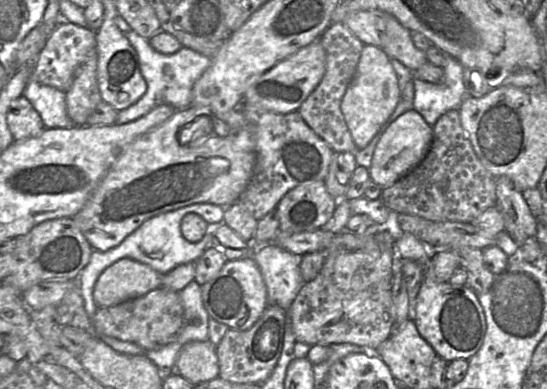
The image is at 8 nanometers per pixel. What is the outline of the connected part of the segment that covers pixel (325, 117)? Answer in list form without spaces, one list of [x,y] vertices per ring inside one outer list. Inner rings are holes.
[[[343,22],[330,24],[318,40],[326,54],[325,72],[319,84],[302,102],[297,111],[305,123],[334,152],[355,152],[357,148],[341,112],[340,105],[354,76],[364,44],[355,37]]]

